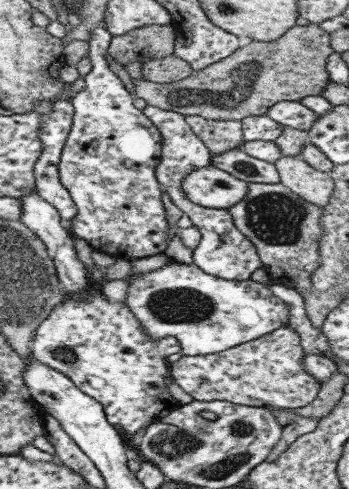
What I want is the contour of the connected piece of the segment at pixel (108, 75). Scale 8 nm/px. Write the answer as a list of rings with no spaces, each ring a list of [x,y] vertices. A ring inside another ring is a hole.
[[[106,29],[91,31],[88,42],[93,68],[84,76],[86,86],[70,99],[74,106],[74,117],[58,169],[60,181],[69,191],[77,207],[77,214],[67,224],[72,235],[87,241],[94,250],[107,252],[116,259],[131,260],[162,254],[168,243],[166,210],[155,172],[161,154],[161,133],[152,121],[144,116],[143,110],[134,106],[132,94],[126,90],[122,80],[110,70],[104,53],[109,48],[111,36]]]

